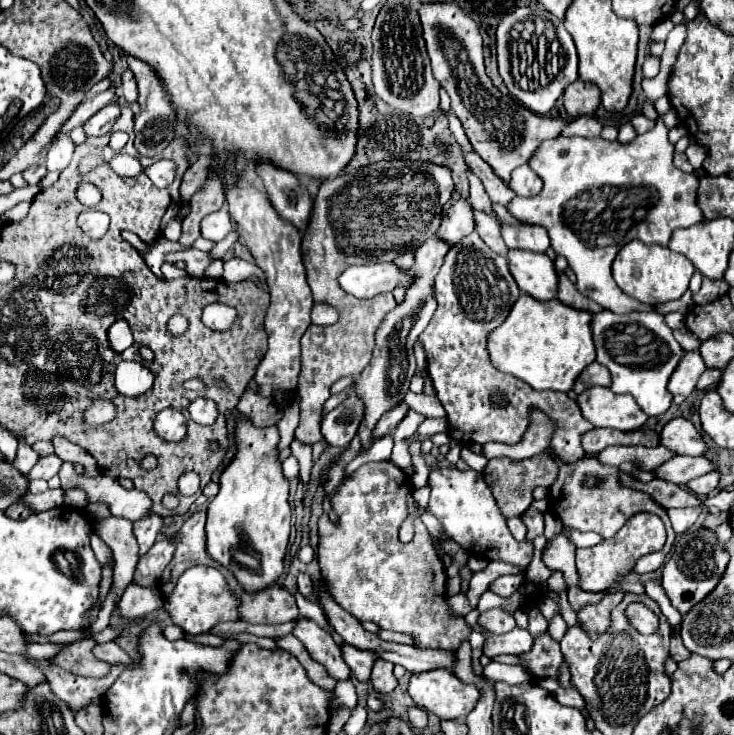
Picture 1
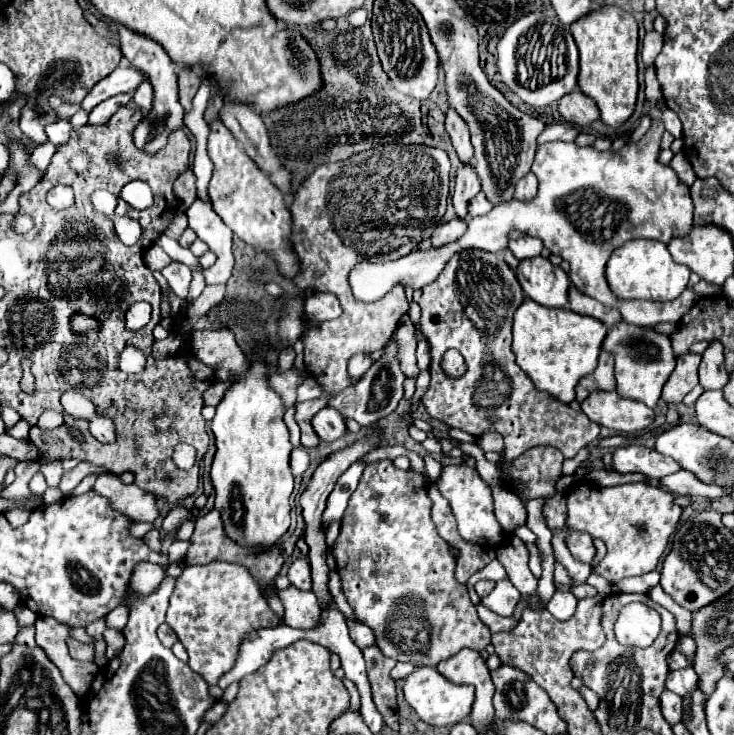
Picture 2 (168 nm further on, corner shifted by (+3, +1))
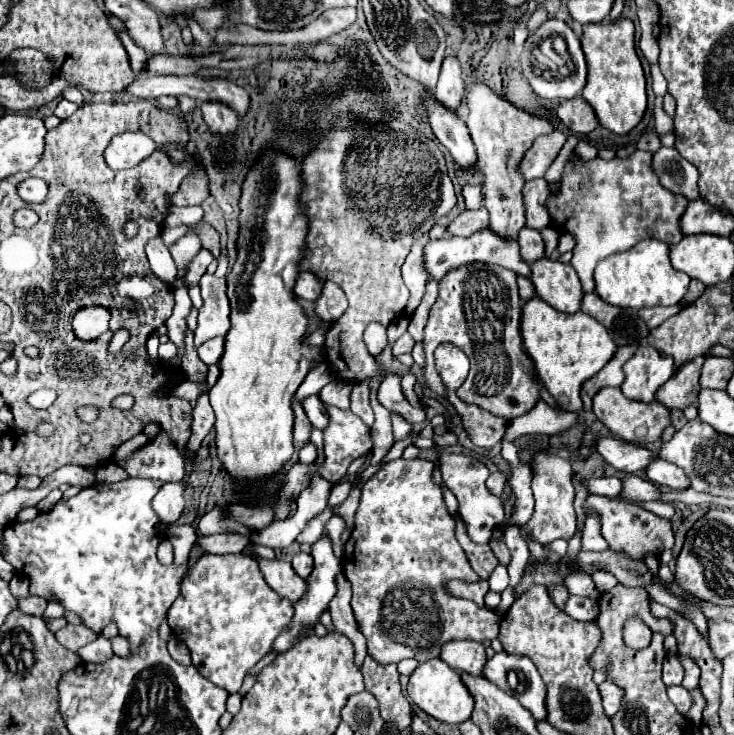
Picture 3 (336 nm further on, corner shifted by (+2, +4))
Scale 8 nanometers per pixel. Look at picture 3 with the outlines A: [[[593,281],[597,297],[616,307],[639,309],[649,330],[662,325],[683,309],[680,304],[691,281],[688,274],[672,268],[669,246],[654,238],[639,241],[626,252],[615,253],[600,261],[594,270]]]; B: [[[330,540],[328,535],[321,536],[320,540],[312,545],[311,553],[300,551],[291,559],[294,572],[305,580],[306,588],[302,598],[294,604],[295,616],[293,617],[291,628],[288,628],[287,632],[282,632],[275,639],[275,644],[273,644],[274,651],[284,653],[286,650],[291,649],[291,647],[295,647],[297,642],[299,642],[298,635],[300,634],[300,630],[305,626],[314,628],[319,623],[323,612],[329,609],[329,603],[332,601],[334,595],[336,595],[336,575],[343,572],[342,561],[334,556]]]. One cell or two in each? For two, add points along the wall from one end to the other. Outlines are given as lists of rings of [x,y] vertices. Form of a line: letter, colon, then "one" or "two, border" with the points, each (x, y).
A: two, border (679, 304), (654, 305), (639, 309)
B: two, border (311, 553), (312, 568), (306, 575), (305, 580)

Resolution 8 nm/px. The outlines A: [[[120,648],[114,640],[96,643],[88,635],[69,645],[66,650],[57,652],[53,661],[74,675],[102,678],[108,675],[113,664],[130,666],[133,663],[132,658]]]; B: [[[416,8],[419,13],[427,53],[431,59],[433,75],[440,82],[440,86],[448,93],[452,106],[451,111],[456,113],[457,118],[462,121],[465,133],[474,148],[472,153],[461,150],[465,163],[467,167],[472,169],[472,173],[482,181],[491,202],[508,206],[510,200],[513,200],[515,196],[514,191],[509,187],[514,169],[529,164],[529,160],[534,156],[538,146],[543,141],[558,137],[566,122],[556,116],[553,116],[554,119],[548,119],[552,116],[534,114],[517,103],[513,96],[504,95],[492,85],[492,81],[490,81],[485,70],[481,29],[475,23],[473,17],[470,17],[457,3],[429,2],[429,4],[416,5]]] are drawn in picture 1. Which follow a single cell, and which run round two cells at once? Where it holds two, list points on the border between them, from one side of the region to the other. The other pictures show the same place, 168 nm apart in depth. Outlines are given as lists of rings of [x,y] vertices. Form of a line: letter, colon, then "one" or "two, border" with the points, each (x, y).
A: two, border (95, 642), (91, 652), (98, 659), (104, 660), (110, 665)
B: two, border (474, 150), (491, 168), (508, 184)

